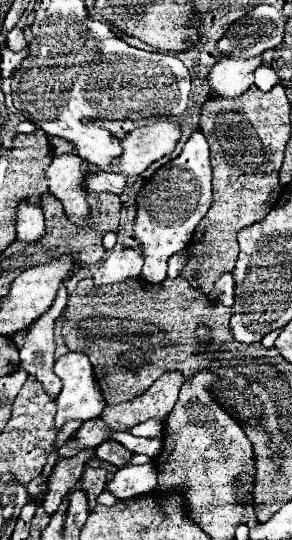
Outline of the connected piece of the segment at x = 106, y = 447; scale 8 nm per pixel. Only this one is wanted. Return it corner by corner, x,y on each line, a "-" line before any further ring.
116,440
102,442
96,448
96,456
102,461
110,462
110,464
118,466
118,468
120,466
126,466
130,462
130,458
132,458
132,454
128,454
126,448
120,442
116,442

